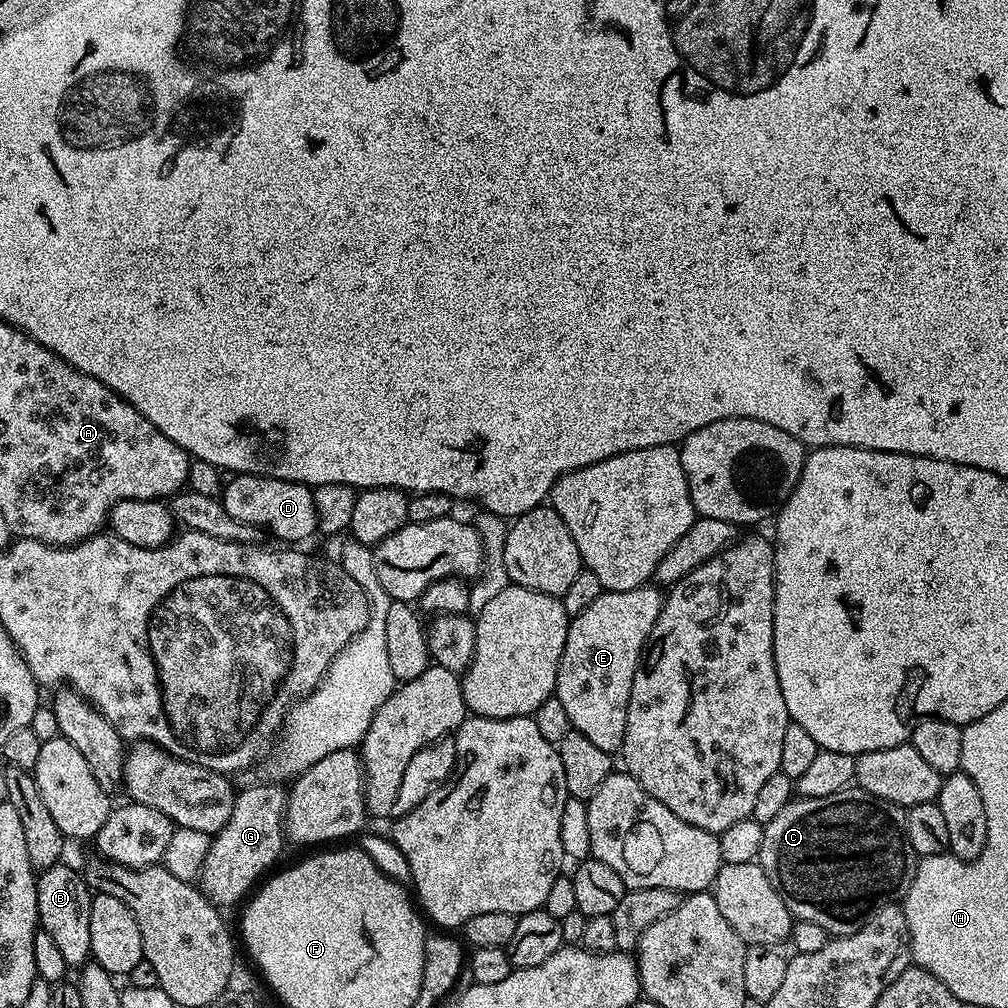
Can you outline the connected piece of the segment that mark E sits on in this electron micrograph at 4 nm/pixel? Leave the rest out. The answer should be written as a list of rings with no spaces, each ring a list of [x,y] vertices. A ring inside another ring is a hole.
[[[656,586],[621,592],[605,591],[592,605],[586,606],[582,614],[573,616],[568,621],[566,646],[562,650],[562,658],[558,666],[554,695],[558,698],[558,702],[562,702],[566,715],[570,717],[572,731],[586,734],[586,738],[590,738],[590,742],[594,742],[598,750],[616,754],[624,747],[626,714],[630,706],[630,690],[634,682],[634,674],[640,666],[648,637],[654,630],[654,622],[658,622],[658,614],[663,605],[664,596],[661,589]]]

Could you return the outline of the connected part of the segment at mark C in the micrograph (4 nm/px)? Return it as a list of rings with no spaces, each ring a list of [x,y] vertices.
[[[849,786],[838,794],[826,794],[826,798],[806,798],[805,796],[793,798],[789,804],[782,806],[781,812],[776,817],[770,818],[770,822],[764,825],[762,850],[758,857],[758,863],[796,920],[814,922],[816,925],[822,926],[822,930],[826,930],[829,937],[854,934],[858,930],[862,930],[862,926],[866,926],[866,922],[870,922],[870,918],[874,918],[874,914],[878,914],[878,910],[895,904],[903,898],[910,890],[910,882],[914,882],[918,857],[914,846],[910,846],[908,841],[904,814],[903,807],[882,798],[874,798],[874,794],[862,791],[859,786]]]

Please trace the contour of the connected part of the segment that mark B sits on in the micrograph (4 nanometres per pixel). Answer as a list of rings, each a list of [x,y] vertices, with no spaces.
[[[61,862],[50,868],[43,869],[36,877],[36,893],[38,894],[38,924],[51,940],[58,946],[59,953],[68,966],[83,966],[89,963],[92,955],[90,946],[90,906],[94,895],[93,889],[88,887],[87,879],[80,876],[72,868],[67,868],[67,863]]]

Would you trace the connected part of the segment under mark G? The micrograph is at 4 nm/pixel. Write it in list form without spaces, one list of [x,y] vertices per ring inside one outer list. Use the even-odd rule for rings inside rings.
[[[252,784],[237,791],[230,822],[211,837],[212,845],[198,877],[200,891],[213,904],[225,906],[243,901],[257,887],[259,876],[279,858],[286,845],[284,811],[287,805],[287,791],[276,784]]]

